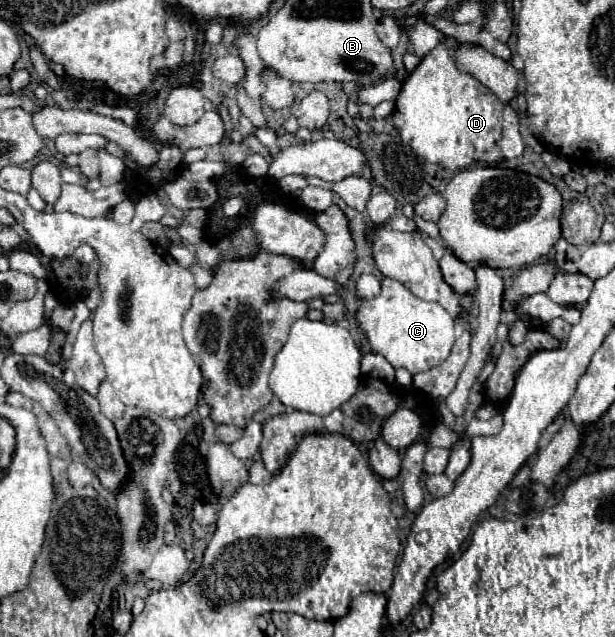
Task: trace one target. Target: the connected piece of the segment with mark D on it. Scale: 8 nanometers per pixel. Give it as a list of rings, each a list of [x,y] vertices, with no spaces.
[[[446,37],[434,51],[424,55],[418,67],[406,77],[392,109],[392,123],[400,139],[410,145],[420,159],[452,171],[482,161],[494,149],[494,143],[502,137],[502,111],[506,109],[506,105],[472,75],[456,67],[450,53],[458,49],[458,45],[456,39]]]

